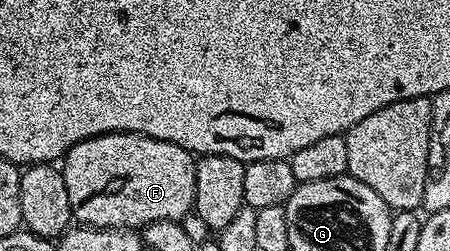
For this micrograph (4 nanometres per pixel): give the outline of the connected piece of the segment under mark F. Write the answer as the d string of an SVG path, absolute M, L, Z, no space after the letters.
M102 134L89 140L81 140L81 144L73 144L73 148L69 148L69 152L64 154L61 159L65 188L69 192L72 219L74 219L79 226L90 226L97 230L138 231L144 226L149 226L161 220L178 222L187 214L192 213L195 204L195 185L197 184L197 176L195 175L196 161L196 155L192 154L190 150L181 148L177 144L169 144L165 140L151 138L147 134Z

